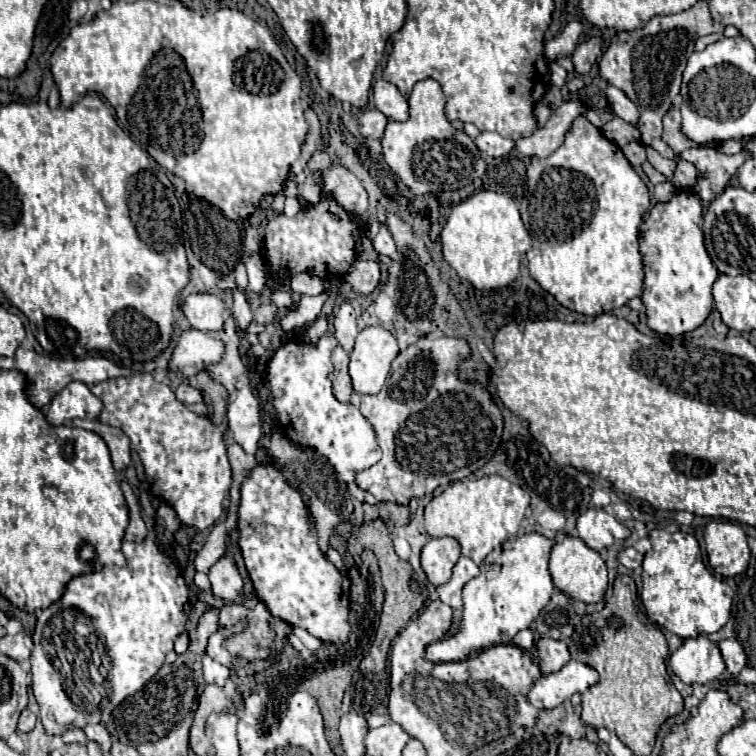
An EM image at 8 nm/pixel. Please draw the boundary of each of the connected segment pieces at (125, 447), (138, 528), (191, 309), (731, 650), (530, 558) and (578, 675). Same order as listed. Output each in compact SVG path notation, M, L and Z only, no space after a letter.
M72 419L70 421L74 427L82 427L88 429L96 435L100 435L104 439L104 443L110 449L110 457L112 457L112 465L116 471L122 471L130 465L130 439L122 429L104 425L100 421L88 421L88 419Z
M122 481L122 491L124 491L124 497L126 497L128 509L130 509L130 525L128 525L128 529L126 529L126 541L140 543L140 541L146 539L146 535L148 535L146 525L144 525L142 515L140 515L140 503L138 503L134 491L130 489L130 485L128 485L126 481Z
M194 293L184 299L184 315L198 331L220 331L224 323L226 303L212 293Z
M724 639L724 641L718 643L718 647L722 651L722 657L724 657L724 663L726 663L726 671L730 675L736 675L746 667L746 653L744 653L742 645L736 639Z
M522 533L506 541L506 549L500 549L498 555L490 555L480 565L480 575L464 585L464 613L460 629L432 643L426 649L426 659L430 661L460 661L480 649L510 643L512 637L528 629L544 605L550 601L554 583L548 571L550 549L554 541L540 533Z
M570 661L554 675L542 675L530 689L530 703L538 709L554 709L568 701L574 693L584 693L588 687L600 681L600 675L590 665Z

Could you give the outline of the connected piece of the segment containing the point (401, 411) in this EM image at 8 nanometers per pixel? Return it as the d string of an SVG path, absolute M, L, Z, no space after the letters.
M446 335L438 339L420 337L418 343L410 345L394 359L392 373L386 381L388 389L380 391L374 397L362 396L360 411L374 427L378 445L382 449L382 459L370 469L356 475L356 485L360 489L372 493L378 501L394 501L398 505L408 505L408 499L426 497L438 487L468 477L470 473L480 469L486 461L490 461L502 439L502 415L486 389L474 383L466 383L458 377L456 365L460 363L460 359L468 355L468 349L470 347L462 339Z

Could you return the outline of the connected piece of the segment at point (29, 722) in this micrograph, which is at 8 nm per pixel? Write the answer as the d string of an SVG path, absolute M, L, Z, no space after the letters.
M24 709L20 715L20 721L18 721L18 731L28 733L34 729L34 725L36 725L36 715L30 709Z

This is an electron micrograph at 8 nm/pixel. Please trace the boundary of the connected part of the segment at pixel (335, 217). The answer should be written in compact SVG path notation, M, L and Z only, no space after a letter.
M322 197L316 205L302 209L296 217L278 215L266 223L266 259L268 271L274 277L294 277L298 273L312 273L318 277L338 279L346 275L356 259L354 233L360 229L356 215L344 211L334 199Z

